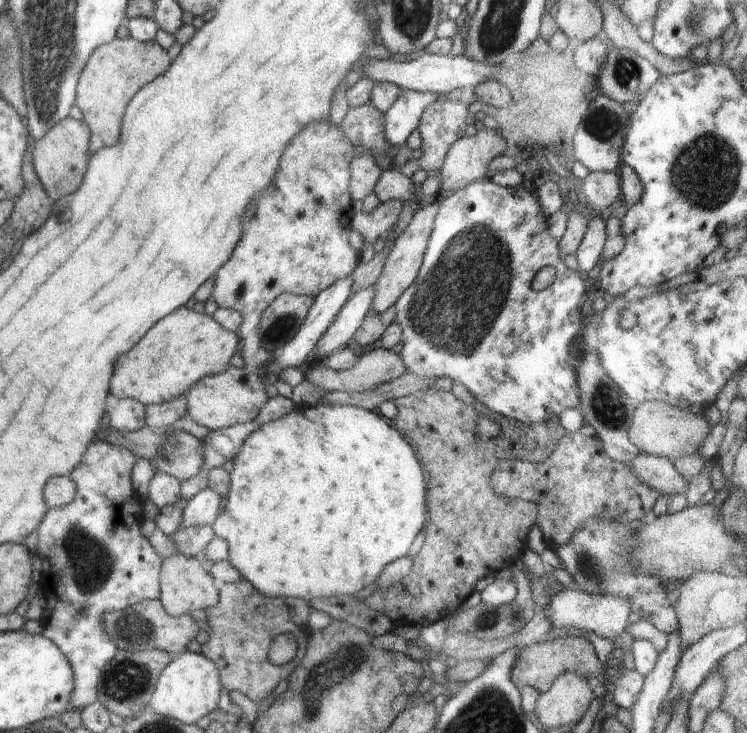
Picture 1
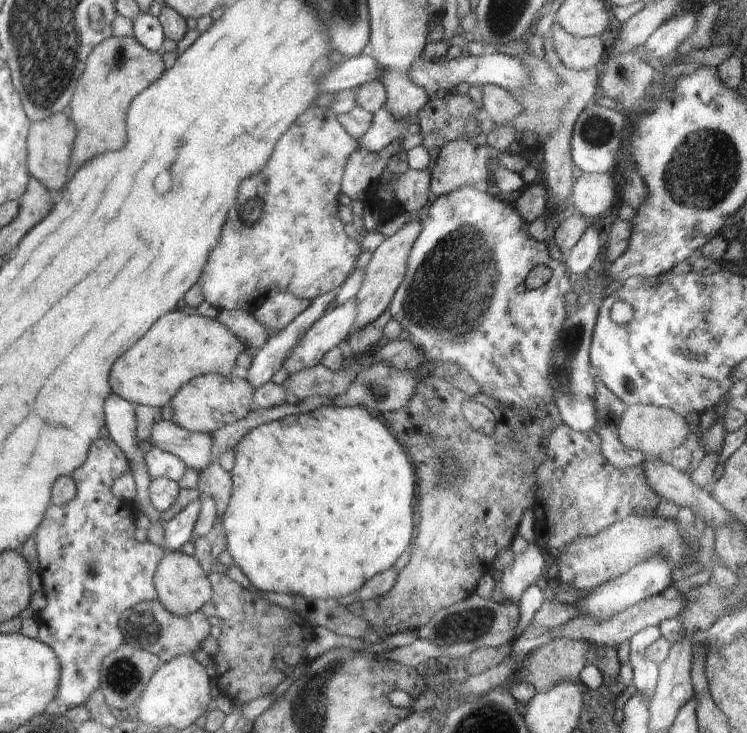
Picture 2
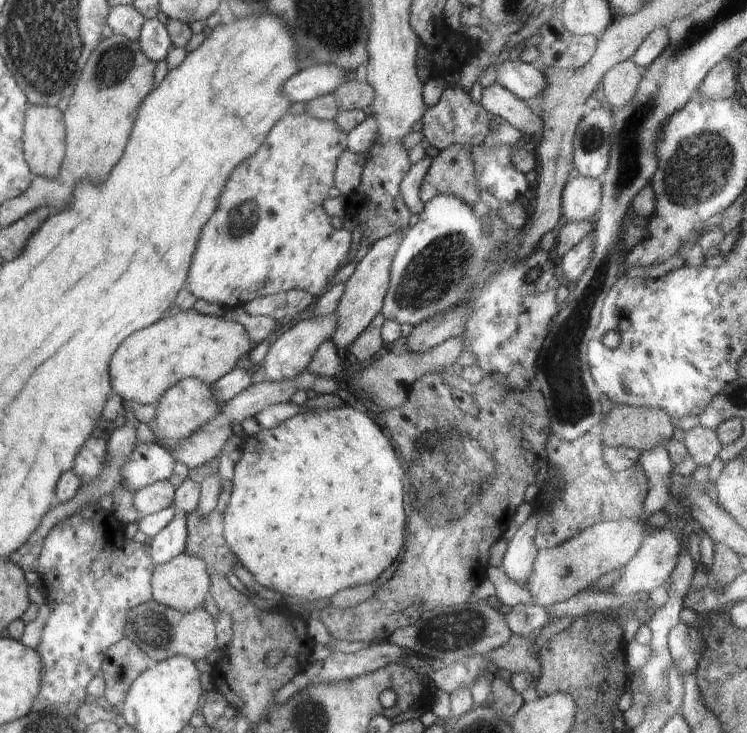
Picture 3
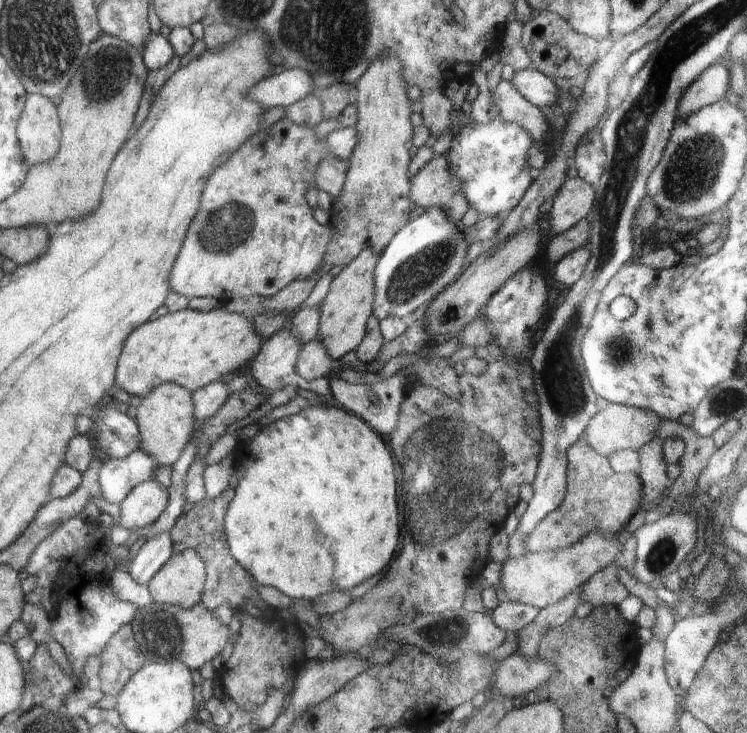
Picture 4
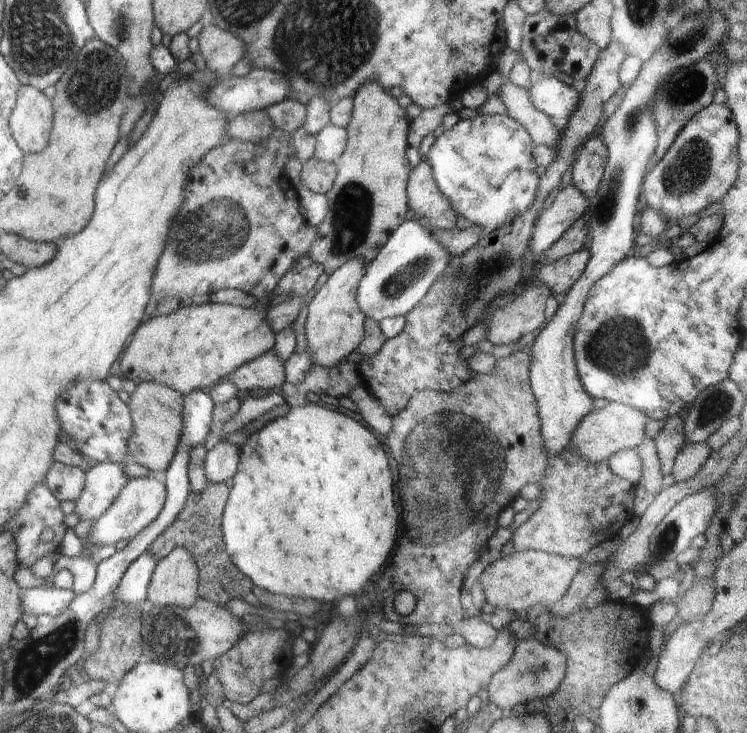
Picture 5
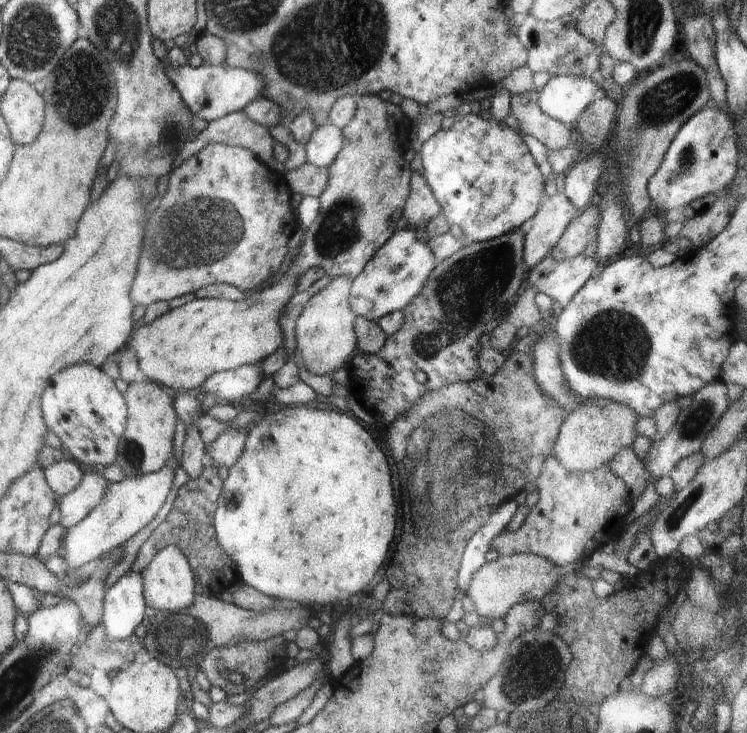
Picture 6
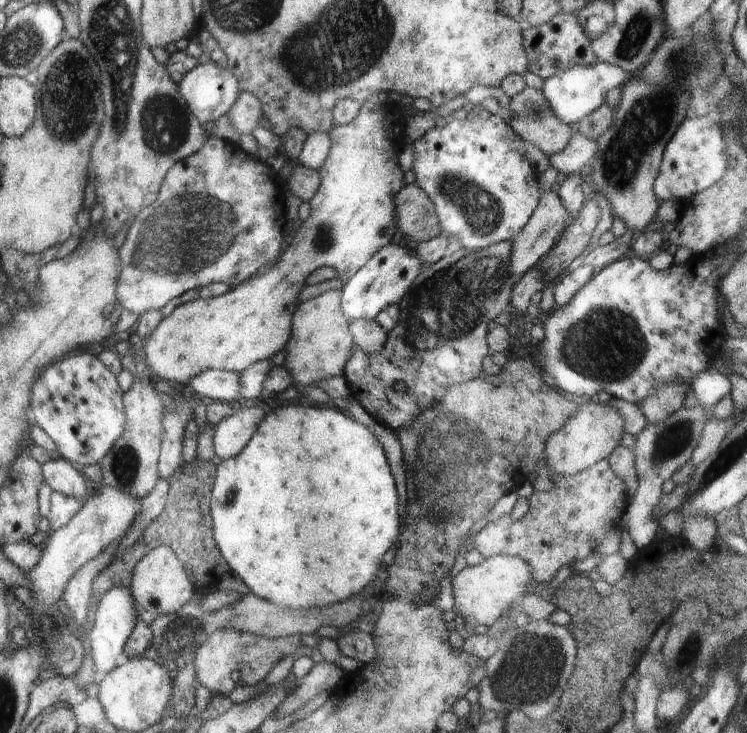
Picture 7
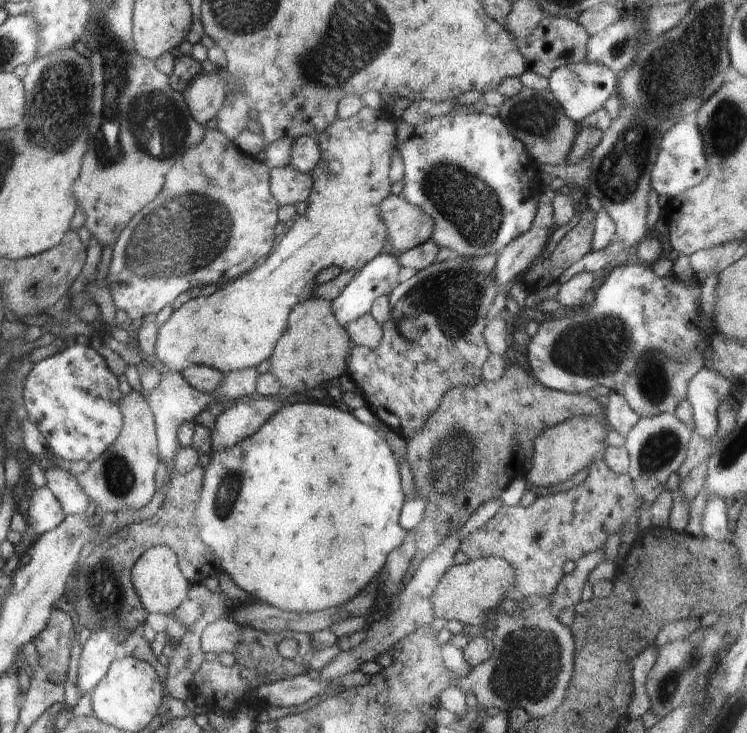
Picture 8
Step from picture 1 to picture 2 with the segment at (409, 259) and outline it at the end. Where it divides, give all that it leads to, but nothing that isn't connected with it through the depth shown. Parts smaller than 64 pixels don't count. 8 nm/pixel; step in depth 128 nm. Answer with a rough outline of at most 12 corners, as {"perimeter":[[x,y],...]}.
{"perimeter":[[422,222],[387,236],[365,266],[350,334],[389,308]]}

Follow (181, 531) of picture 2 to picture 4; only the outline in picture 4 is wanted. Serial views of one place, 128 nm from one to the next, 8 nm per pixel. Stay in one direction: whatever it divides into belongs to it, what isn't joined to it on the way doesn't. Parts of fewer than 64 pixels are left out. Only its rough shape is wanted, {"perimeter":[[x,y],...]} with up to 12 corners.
{"perimeter":[[170,532],[148,537],[129,574],[147,585],[174,554]]}

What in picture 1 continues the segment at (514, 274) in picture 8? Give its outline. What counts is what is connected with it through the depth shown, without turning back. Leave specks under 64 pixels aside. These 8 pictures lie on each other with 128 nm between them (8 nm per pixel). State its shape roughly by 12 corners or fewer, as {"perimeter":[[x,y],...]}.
{"perimeter":[[590,171],[581,189],[594,210],[621,200],[617,172]]}

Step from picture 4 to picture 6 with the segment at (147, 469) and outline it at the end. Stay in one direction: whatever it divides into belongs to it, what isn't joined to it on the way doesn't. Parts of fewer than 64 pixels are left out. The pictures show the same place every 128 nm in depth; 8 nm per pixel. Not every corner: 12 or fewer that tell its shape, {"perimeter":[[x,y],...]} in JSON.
{"perimeter":[[98,470],[58,502],[67,529],[104,498],[108,483]]}

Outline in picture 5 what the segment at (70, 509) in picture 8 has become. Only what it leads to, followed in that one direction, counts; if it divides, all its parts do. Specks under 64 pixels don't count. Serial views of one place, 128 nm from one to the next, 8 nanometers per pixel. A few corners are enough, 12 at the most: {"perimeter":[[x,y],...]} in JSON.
{"perimeter":[[53,462],[45,487],[59,500],[78,500],[85,470]]}

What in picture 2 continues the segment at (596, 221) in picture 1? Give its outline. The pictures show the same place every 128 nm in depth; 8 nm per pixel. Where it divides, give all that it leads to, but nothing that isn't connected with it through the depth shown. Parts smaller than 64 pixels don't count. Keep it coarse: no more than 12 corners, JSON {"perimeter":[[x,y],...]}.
{"perimeter":[[591,224],[565,254],[569,274],[584,274],[603,246]]}

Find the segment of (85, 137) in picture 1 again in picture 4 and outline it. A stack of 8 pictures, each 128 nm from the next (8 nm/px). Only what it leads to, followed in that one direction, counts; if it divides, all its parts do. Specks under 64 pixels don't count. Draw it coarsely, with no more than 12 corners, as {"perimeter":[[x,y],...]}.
{"perimeter":[[28,94],[16,134],[30,164],[54,160],[56,106]]}

